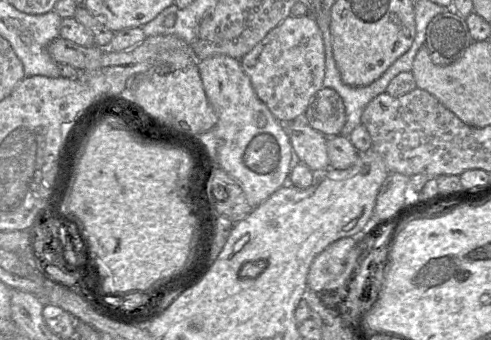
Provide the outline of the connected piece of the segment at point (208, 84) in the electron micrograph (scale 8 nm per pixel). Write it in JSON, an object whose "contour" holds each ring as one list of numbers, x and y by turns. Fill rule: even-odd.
{"contour":[[214,55,198,60,198,69,218,118,212,129,217,142,217,165,237,181,248,204,255,208,288,182,295,157,286,126,258,98,240,60]]}

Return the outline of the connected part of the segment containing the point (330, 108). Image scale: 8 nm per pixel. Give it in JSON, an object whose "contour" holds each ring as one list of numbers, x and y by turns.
{"contour":[[321,88,310,101,304,119,326,137,338,136,346,122,342,98,334,89]]}

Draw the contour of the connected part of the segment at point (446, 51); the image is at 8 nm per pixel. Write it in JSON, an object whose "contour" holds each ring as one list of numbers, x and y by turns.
{"contour":[[453,8,435,16,426,28,425,47,438,66,457,61,472,42,465,18]]}

